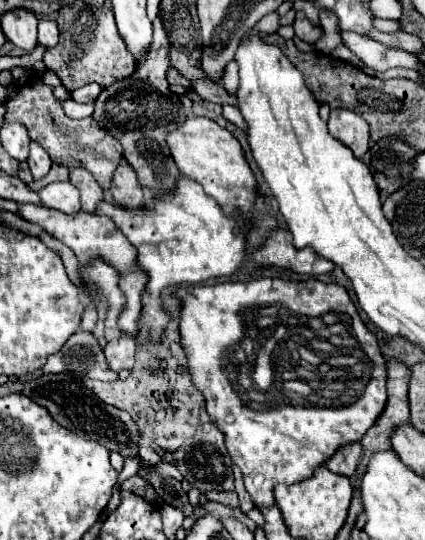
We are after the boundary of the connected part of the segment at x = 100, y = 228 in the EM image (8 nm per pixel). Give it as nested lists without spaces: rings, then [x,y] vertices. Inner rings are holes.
[[[24,204],[20,206],[20,216],[28,222],[36,222],[40,224],[48,234],[52,234],[54,238],[58,238],[60,242],[64,242],[66,246],[70,246],[76,254],[76,258],[80,260],[82,266],[88,266],[90,260],[100,258],[106,264],[114,266],[118,276],[120,276],[120,290],[126,298],[126,304],[122,308],[122,312],[118,314],[118,328],[122,332],[122,338],[118,340],[110,340],[106,344],[106,358],[110,368],[114,368],[116,372],[120,370],[130,370],[134,366],[134,354],[136,354],[136,336],[138,336],[138,318],[142,312],[142,292],[146,288],[148,276],[146,272],[142,272],[136,256],[138,250],[128,242],[128,238],[116,228],[116,224],[108,218],[108,216],[100,216],[100,214],[88,214],[88,212],[76,212],[76,214],[64,214],[46,206],[32,206],[32,204]]]

